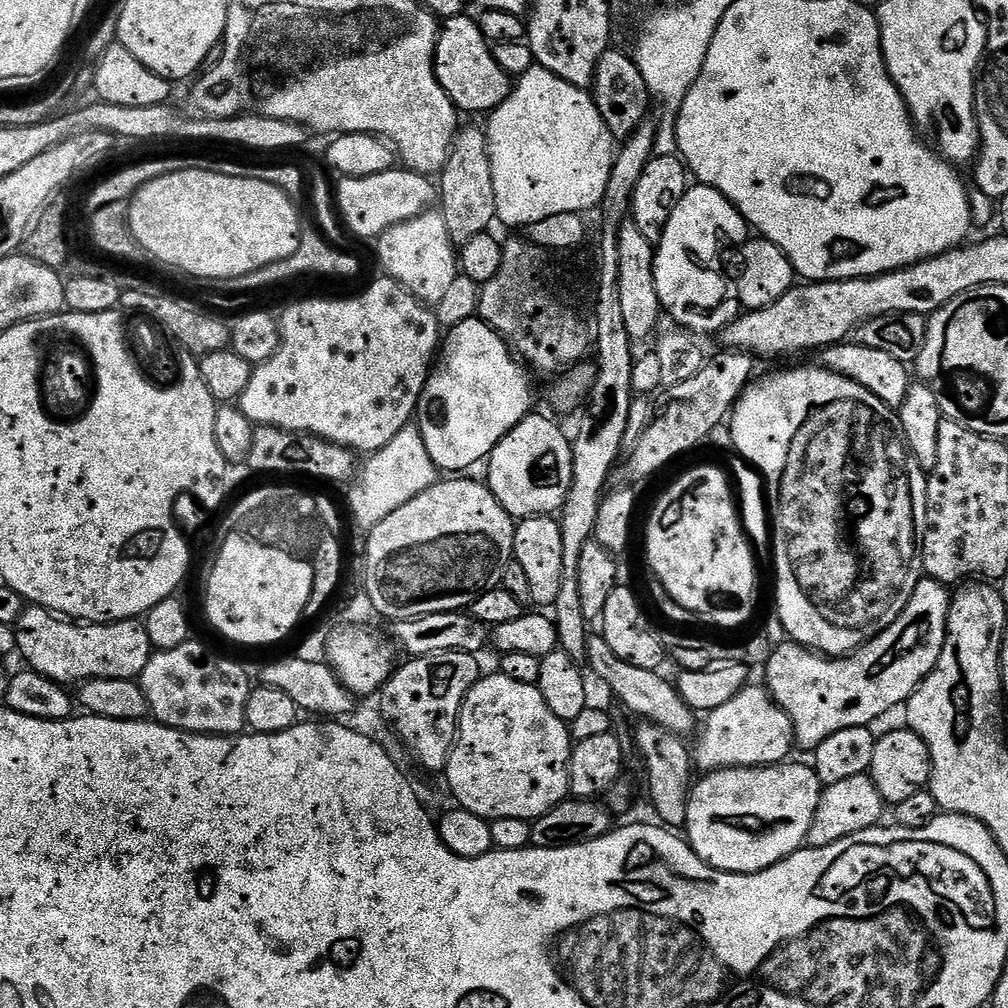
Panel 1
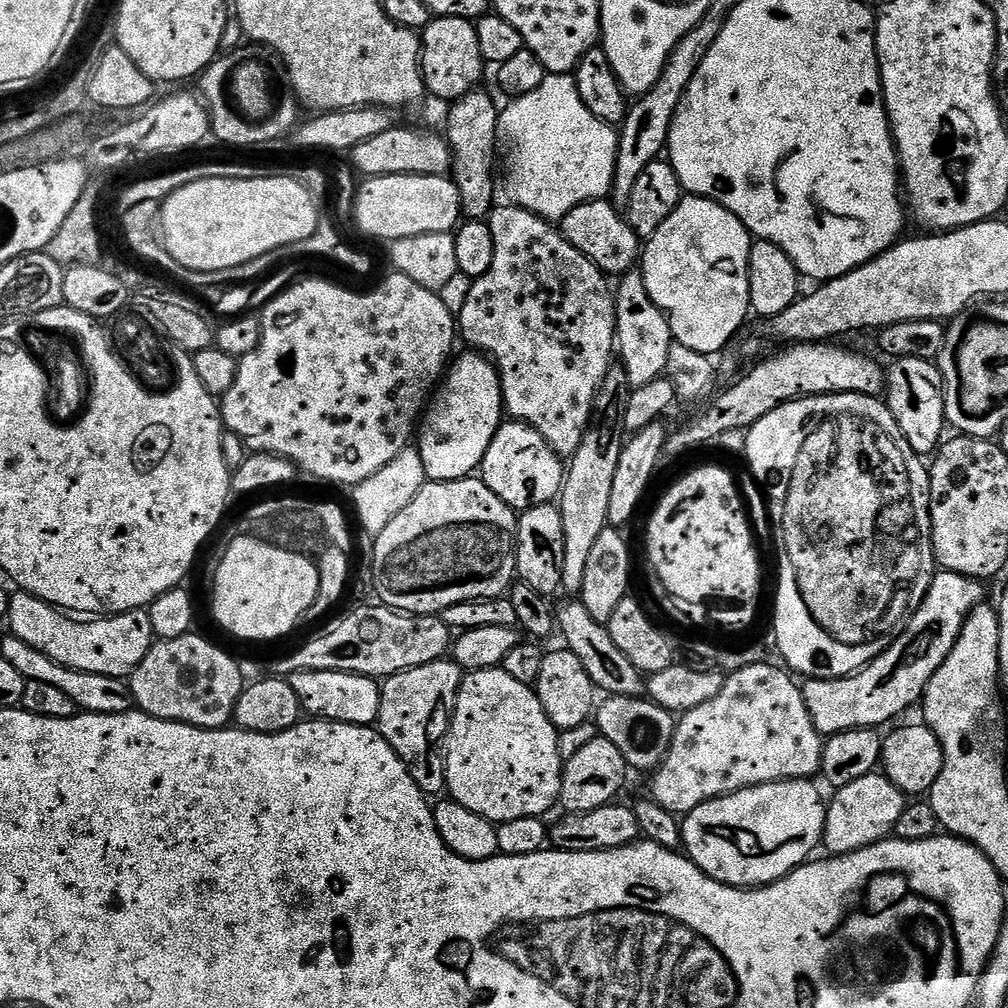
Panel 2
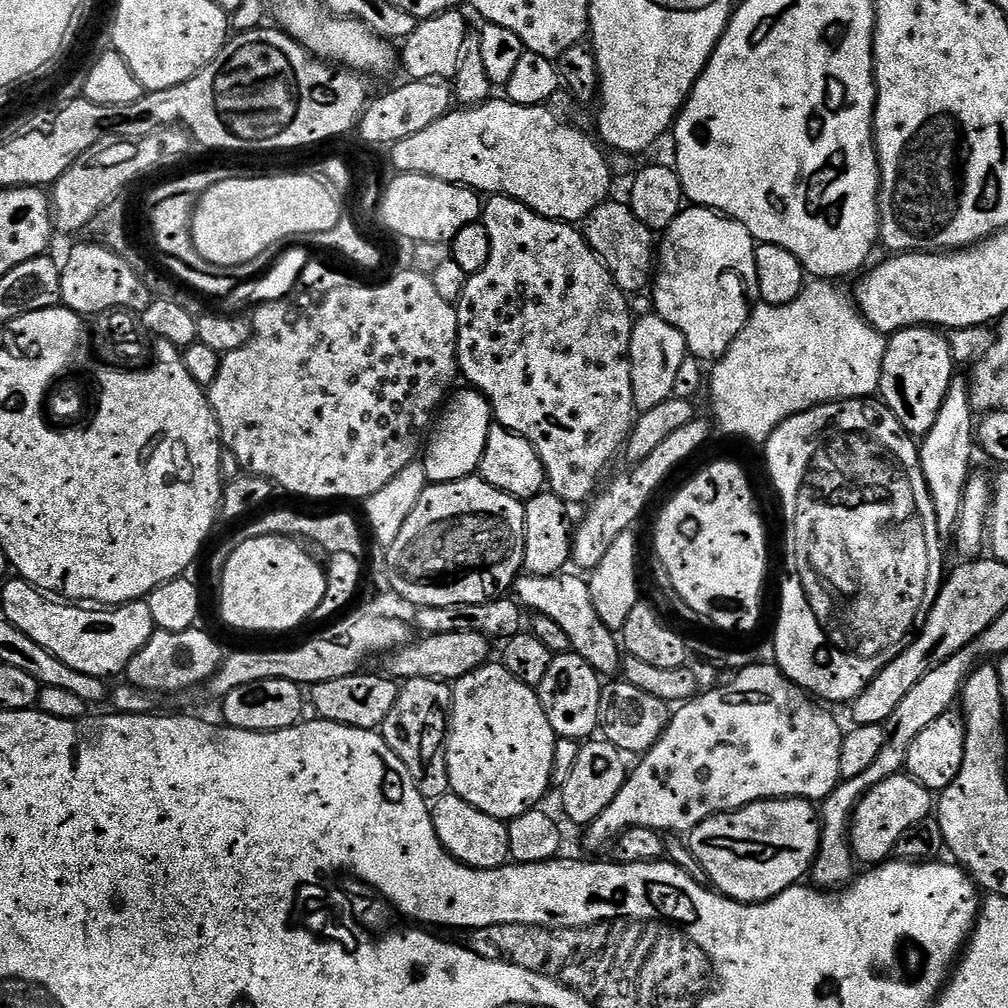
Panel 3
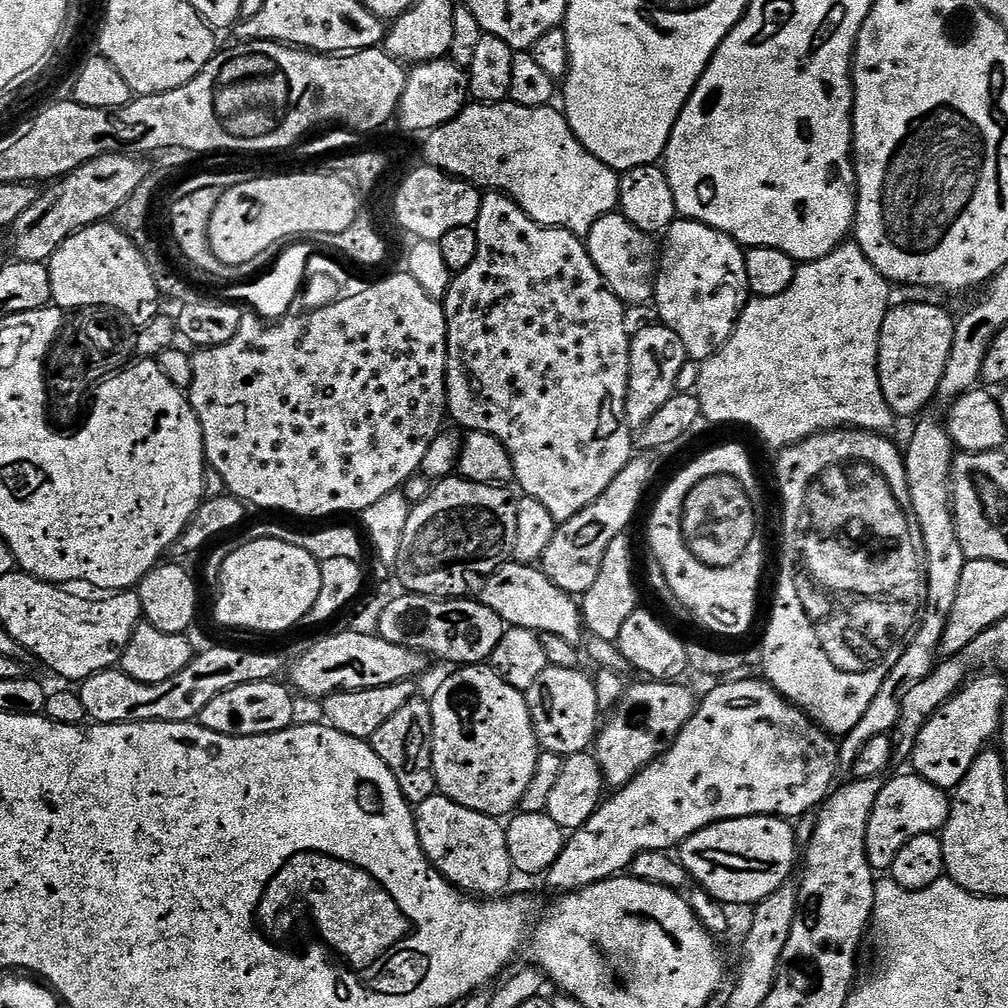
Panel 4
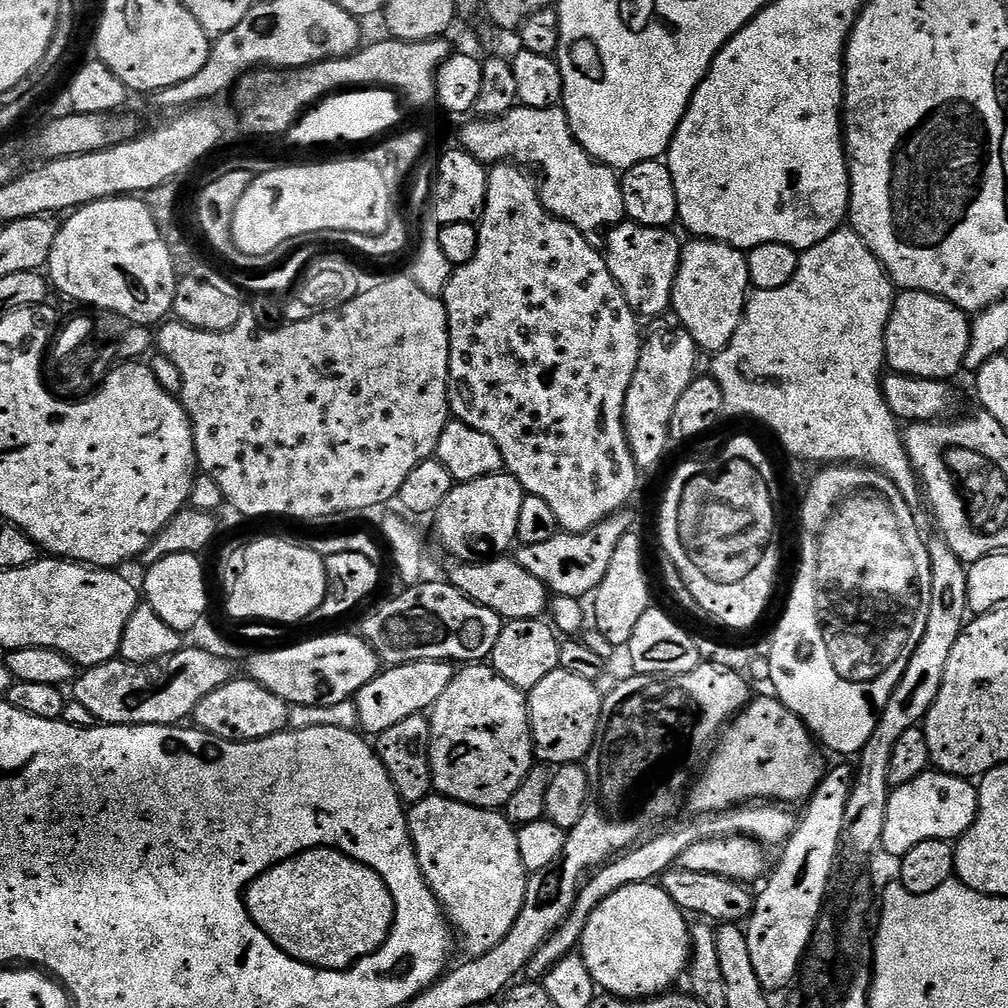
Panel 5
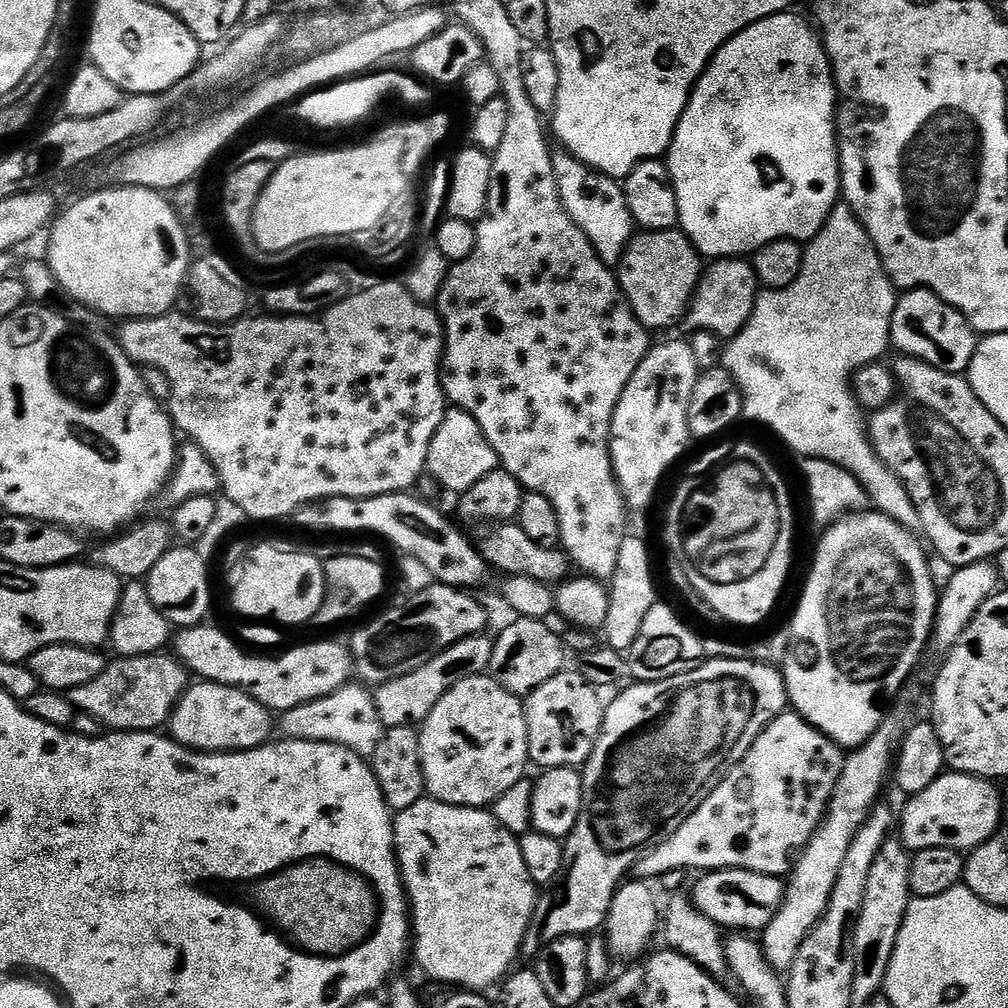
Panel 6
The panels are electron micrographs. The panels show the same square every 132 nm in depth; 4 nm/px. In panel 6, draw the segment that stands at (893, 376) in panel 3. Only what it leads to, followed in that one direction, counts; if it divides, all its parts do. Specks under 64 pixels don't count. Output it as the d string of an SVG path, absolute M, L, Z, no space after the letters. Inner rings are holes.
M929 288L905 291L897 299L892 315L892 344L897 353L912 356L943 372L967 373L976 353L978 334L958 310L938 298Z

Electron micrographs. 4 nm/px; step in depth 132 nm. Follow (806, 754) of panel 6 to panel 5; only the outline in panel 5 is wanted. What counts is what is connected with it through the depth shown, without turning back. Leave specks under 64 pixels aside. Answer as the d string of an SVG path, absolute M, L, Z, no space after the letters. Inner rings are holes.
M753 802L739 808L729 808L727 812L717 812L710 816L693 819L693 824L680 824L677 828L666 829L665 832L657 831L655 835L648 838L653 838L653 840L645 839L619 853L608 863L601 864L580 885L574 906L562 922L562 926L558 926L558 930L554 930L554 934L550 934L550 938L546 942L542 942L542 946L530 958L526 969L527 979L532 982L539 981L559 960L564 960L569 954L577 951L578 934L584 931L584 924L590 914L603 900L610 898L610 894L614 894L614 890L622 890L622 886L631 884L647 884L655 881L673 867L679 861L682 853L690 846L701 842L712 842L712 839L715 841L717 838L726 836L748 836L751 840L759 840L765 846L783 845L791 838L792 831L796 829L797 817L791 816L788 812L791 811L787 807L776 802Z

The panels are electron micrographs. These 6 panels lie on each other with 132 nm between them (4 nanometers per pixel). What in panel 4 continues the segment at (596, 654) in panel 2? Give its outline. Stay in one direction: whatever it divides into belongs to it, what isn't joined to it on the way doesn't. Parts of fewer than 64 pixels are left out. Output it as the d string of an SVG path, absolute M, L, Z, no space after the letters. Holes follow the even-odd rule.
M503 564L493 576L485 579L478 599L495 610L504 619L505 625L514 628L529 628L541 634L566 638L566 642L575 645L581 643L580 635L586 632L586 621L577 597L557 586L539 567L530 564Z

